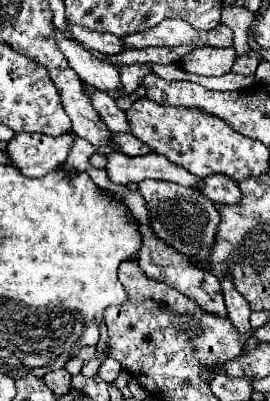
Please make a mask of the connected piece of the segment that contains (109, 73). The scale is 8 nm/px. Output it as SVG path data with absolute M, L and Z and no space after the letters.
M55 29L55 37L57 37L57 47L65 55L69 67L81 77L81 81L85 81L101 91L121 89L119 71L115 69L115 65L93 57L89 51L79 47L73 39L65 37L59 29Z

